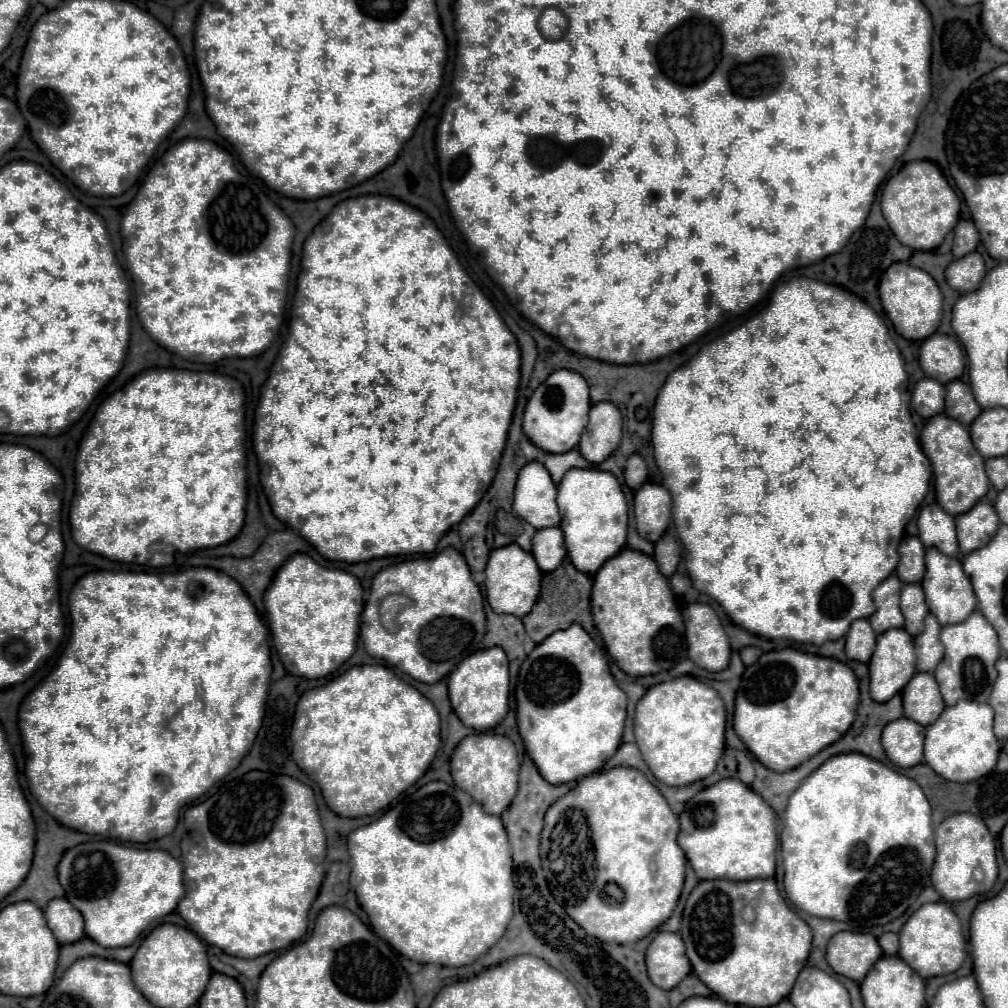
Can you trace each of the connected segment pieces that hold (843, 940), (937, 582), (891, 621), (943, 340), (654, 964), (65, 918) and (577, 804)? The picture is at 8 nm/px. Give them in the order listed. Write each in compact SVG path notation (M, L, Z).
M838 932L830 938L826 960L836 974L860 982L870 966L882 956L882 948L872 934Z
M936 548L926 550L926 574L922 580L922 588L924 588L924 596L926 596L926 604L930 612L938 618L942 626L958 624L966 620L966 616L970 616L970 612L976 608L976 596L972 590L972 582L968 574L962 570L962 562L958 558L938 552Z
M892 574L882 584L878 584L878 588L872 592L876 612L868 620L870 620L876 634L886 632L888 628L902 628L904 626L904 616L898 608L900 588L902 588L902 582L898 580L896 574Z
M934 334L922 342L920 366L926 376L936 378L942 384L956 380L964 372L962 348L946 334Z
M658 932L646 952L646 968L650 980L662 988L672 990L690 974L690 960L686 960L682 938L674 932Z
M54 898L44 910L48 928L54 932L60 944L70 944L84 938L84 920L82 914L66 900Z
M618 766L578 782L566 804L586 816L594 840L594 884L586 898L562 900L566 914L602 942L632 944L664 924L682 892L686 856L676 844L678 818L654 784L636 768Z

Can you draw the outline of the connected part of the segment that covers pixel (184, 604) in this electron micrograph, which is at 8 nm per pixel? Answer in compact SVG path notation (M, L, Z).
M190 568L178 574L152 574L152 572L108 572L98 570L82 576L70 596L70 618L72 632L70 642L58 662L58 666L46 676L46 680L32 690L18 712L18 726L26 757L26 778L32 796L38 804L52 814L60 824L86 832L98 834L112 840L150 842L170 834L176 828L178 814L192 800L200 798L214 782L234 770L248 754L264 716L264 702L270 684L270 646L268 628L262 624L254 604L242 590L242 586L228 574L214 568Z

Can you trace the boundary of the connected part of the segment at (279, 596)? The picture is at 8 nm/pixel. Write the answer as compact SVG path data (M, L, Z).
M308 554L290 556L264 594L268 626L274 648L290 674L322 678L338 670L352 654L358 640L358 620L364 606L360 580L344 570L316 564Z

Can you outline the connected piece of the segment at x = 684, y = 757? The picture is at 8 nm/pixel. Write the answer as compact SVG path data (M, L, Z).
M678 676L646 690L636 704L634 736L654 778L666 786L686 786L710 776L724 752L724 702L714 688L692 678Z

